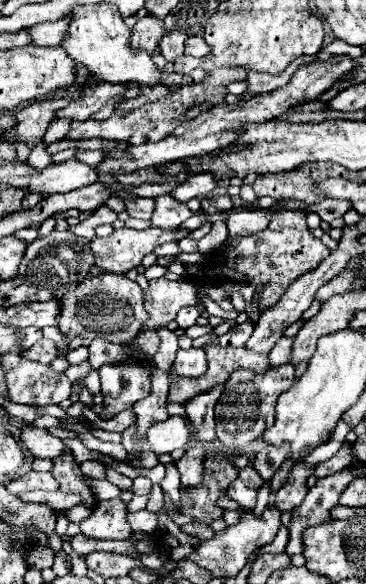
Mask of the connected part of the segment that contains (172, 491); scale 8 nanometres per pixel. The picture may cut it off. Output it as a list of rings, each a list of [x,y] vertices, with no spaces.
[[[166,465],[166,477],[160,483],[160,487],[170,497],[174,513],[180,513],[180,477],[178,477],[178,469],[174,465]]]

